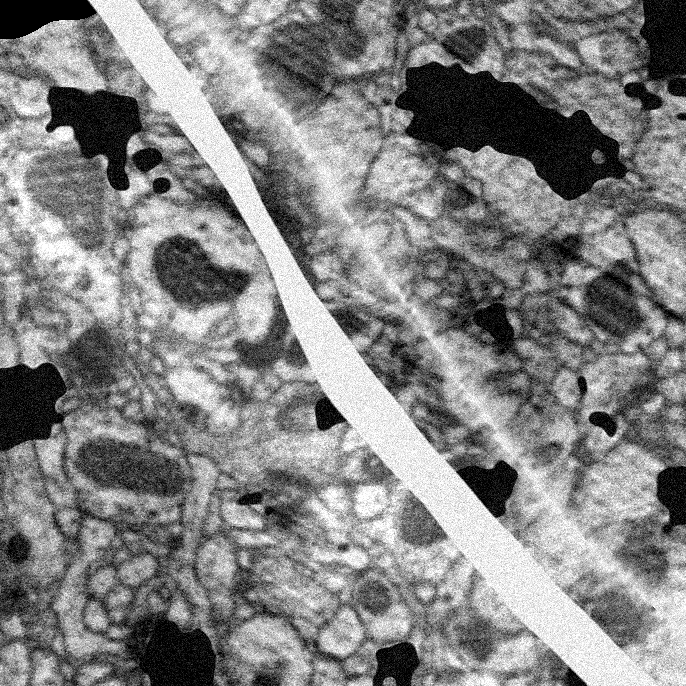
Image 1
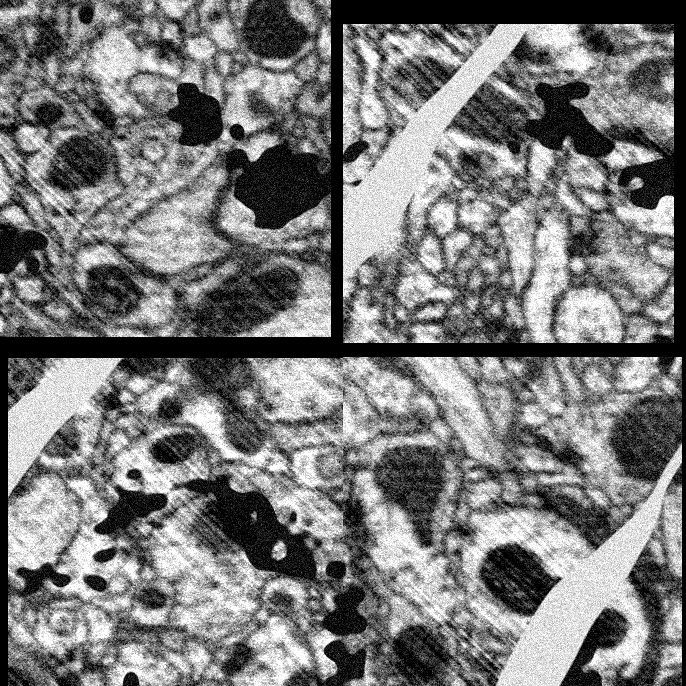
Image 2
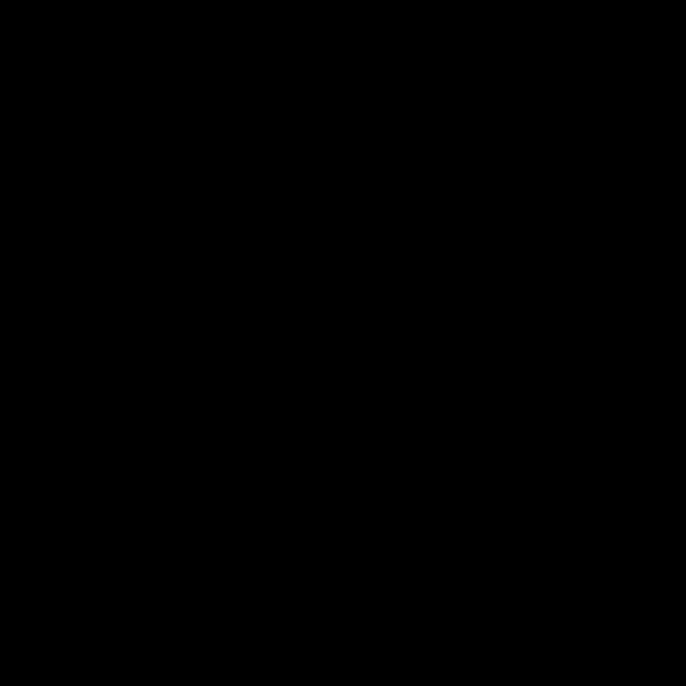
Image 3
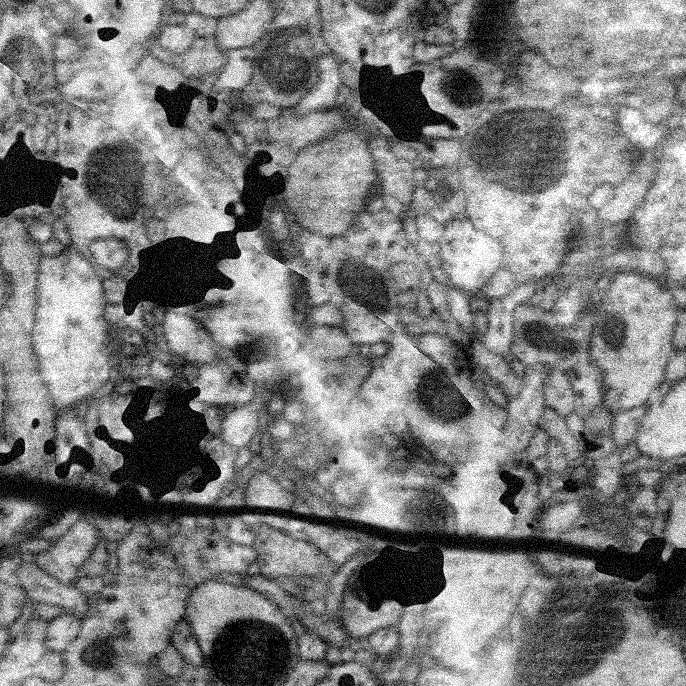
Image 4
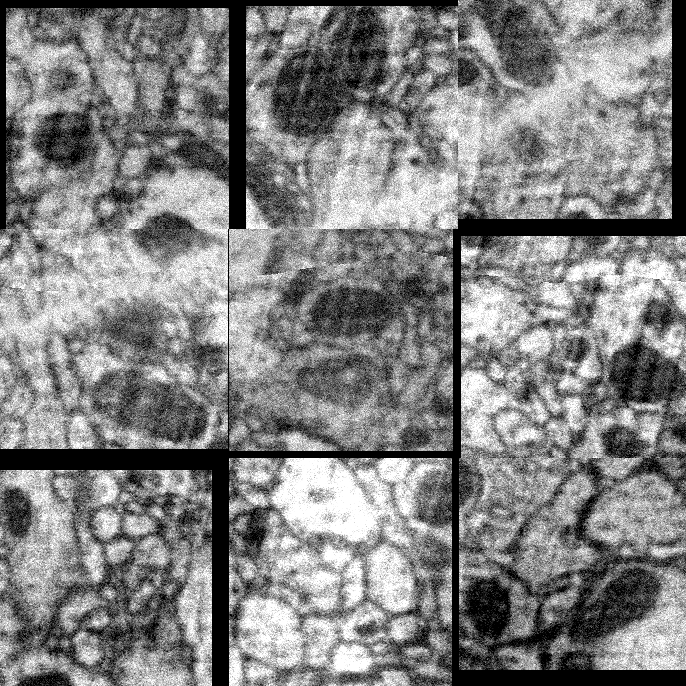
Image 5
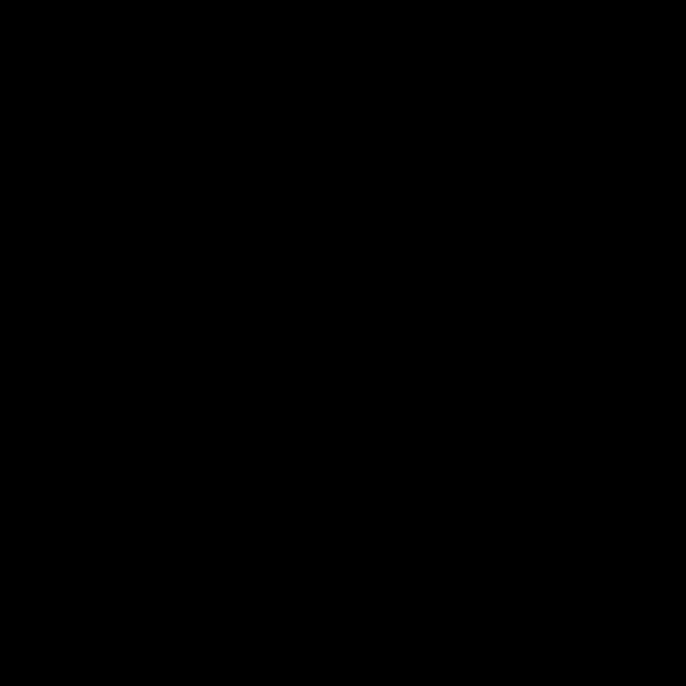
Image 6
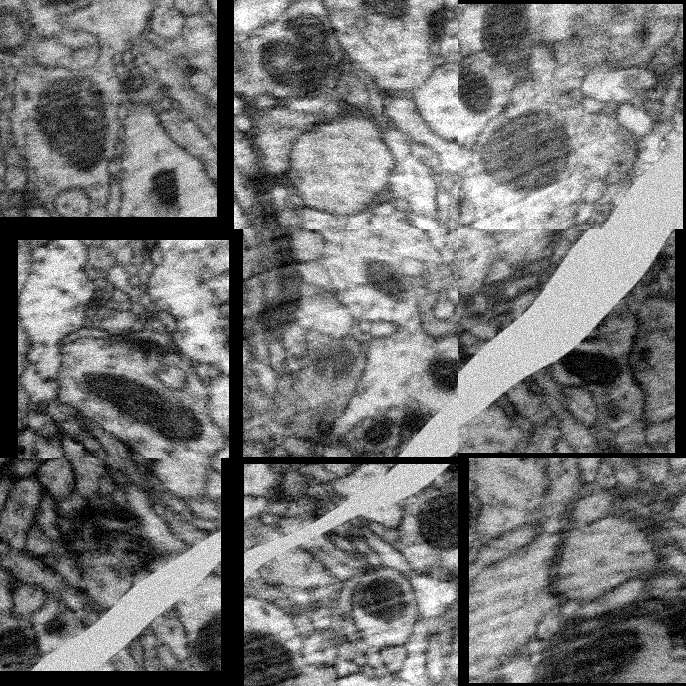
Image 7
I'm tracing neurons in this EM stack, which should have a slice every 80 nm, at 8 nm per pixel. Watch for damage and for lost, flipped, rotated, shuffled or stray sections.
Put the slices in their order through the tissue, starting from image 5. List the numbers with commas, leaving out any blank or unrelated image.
5, 2, 1, 7, 4

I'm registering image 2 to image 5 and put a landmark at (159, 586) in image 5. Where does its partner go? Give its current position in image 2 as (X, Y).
(501, 274)

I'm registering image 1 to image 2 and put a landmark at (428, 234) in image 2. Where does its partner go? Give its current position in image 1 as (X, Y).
(94, 589)

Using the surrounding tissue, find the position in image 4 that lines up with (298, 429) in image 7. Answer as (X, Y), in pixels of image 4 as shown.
(304, 464)

